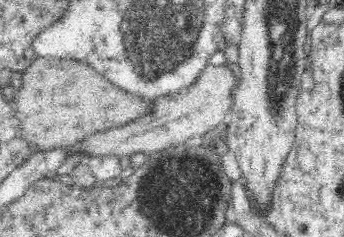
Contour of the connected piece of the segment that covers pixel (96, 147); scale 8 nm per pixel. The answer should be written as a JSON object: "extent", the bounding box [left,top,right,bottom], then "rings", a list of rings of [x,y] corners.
{"extent":[71,65,235,157],"rings":[[[210,65],[206,68],[206,72],[202,72],[200,76],[202,80],[198,80],[198,84],[192,84],[194,88],[188,88],[190,92],[184,92],[172,98],[153,100],[154,104],[148,106],[144,114],[130,119],[130,122],[124,122],[122,126],[114,126],[110,130],[87,136],[88,140],[85,138],[84,142],[71,146],[72,152],[85,150],[86,154],[92,156],[110,154],[118,157],[139,152],[153,154],[170,146],[182,144],[198,134],[204,136],[204,132],[206,130],[210,132],[212,126],[214,126],[212,130],[219,134],[221,123],[227,119],[228,112],[232,108],[230,90],[234,86],[235,75],[235,69],[232,66]]]}

